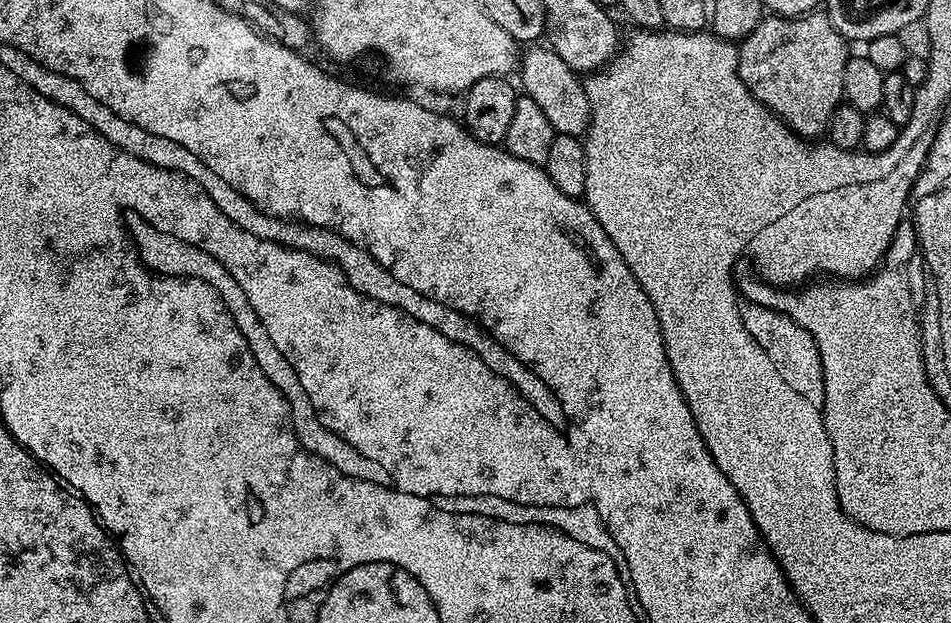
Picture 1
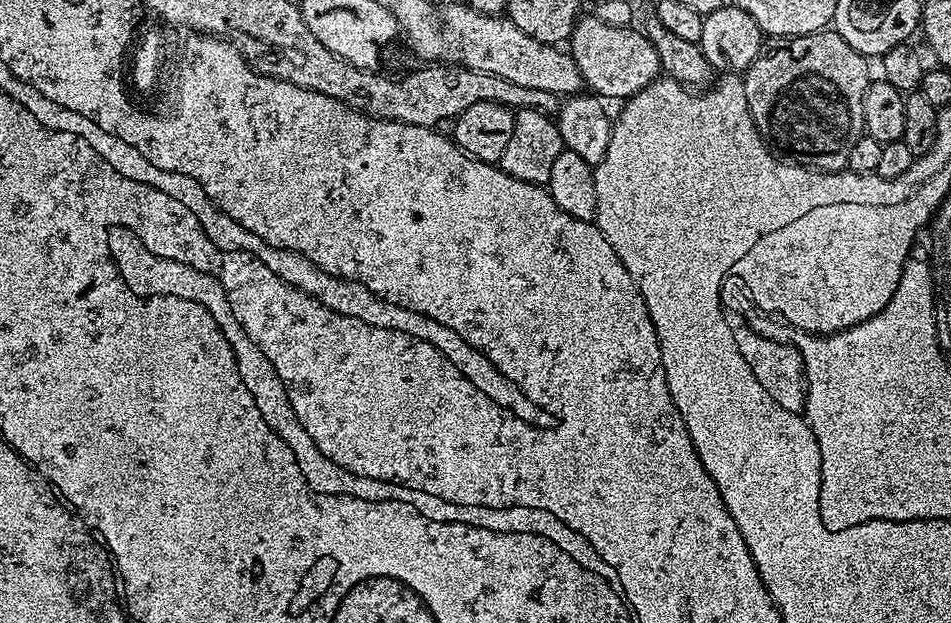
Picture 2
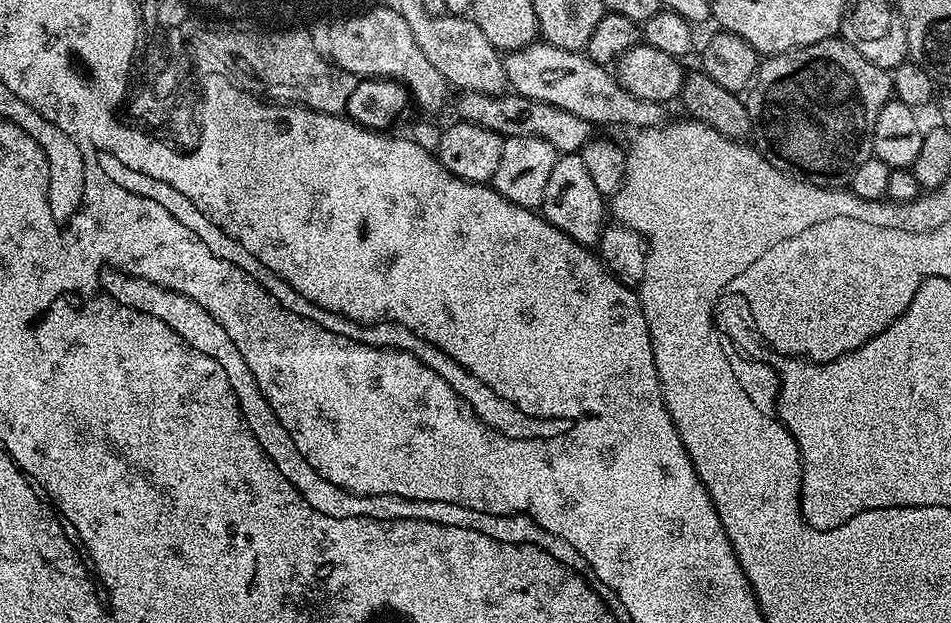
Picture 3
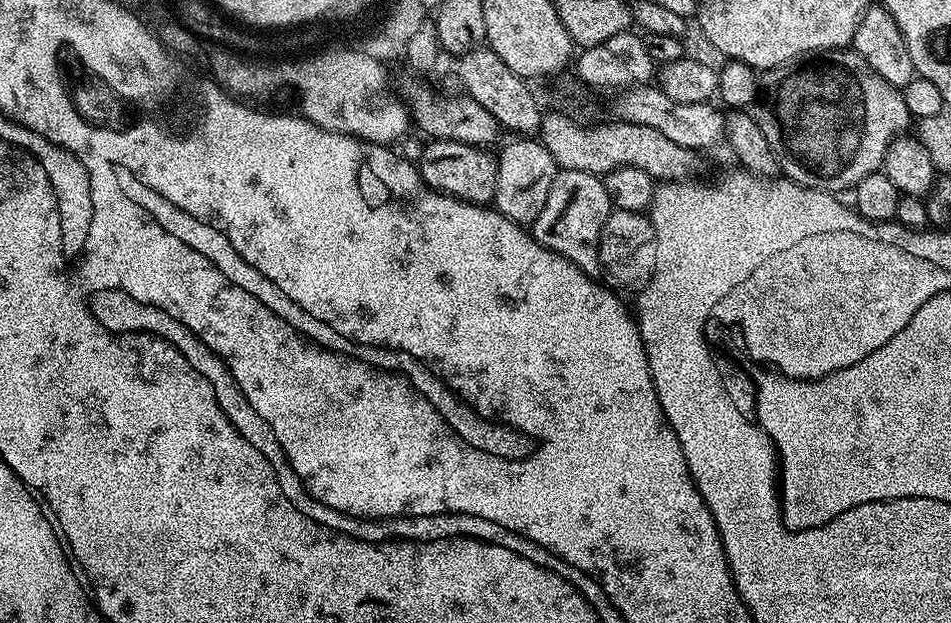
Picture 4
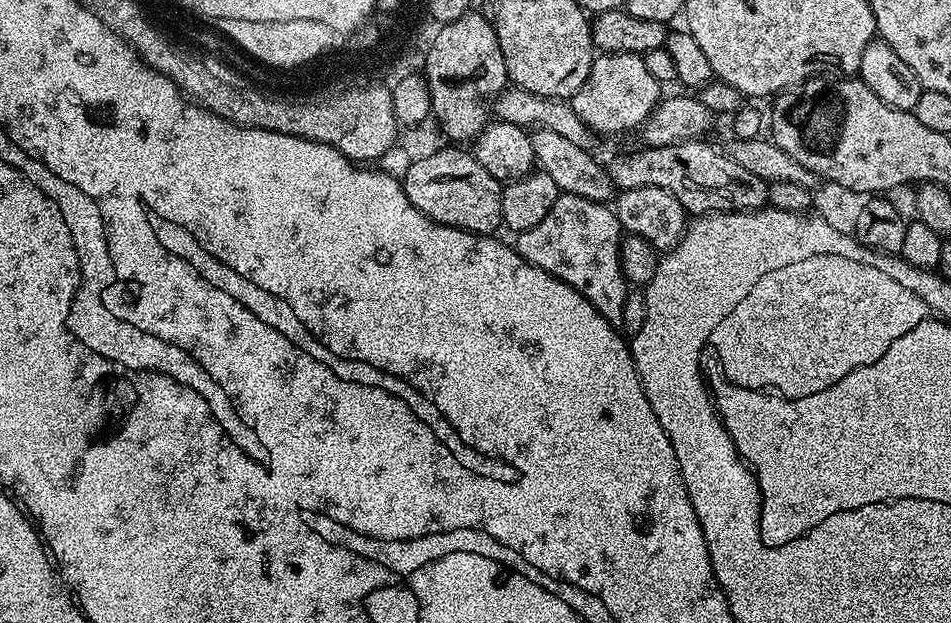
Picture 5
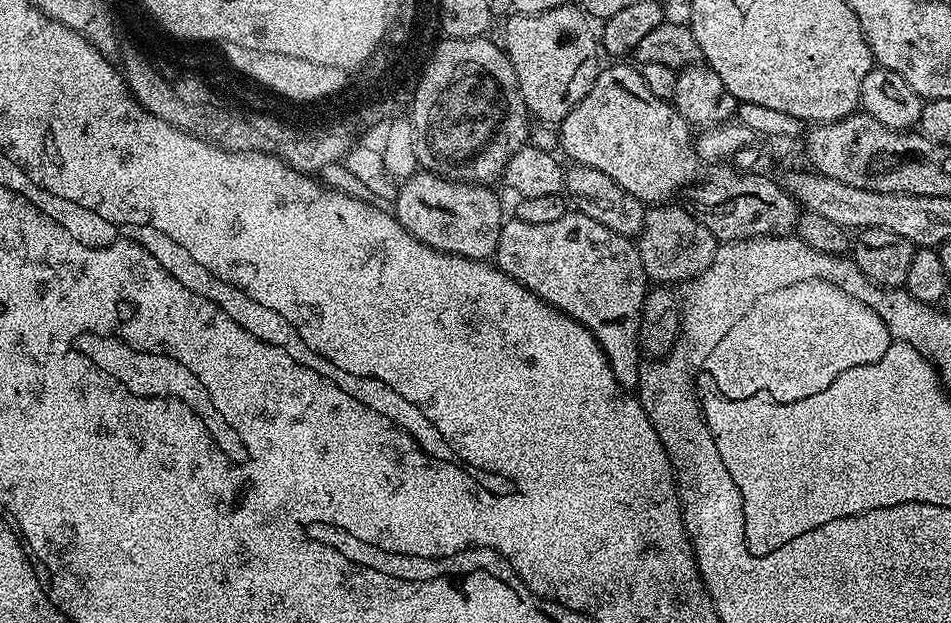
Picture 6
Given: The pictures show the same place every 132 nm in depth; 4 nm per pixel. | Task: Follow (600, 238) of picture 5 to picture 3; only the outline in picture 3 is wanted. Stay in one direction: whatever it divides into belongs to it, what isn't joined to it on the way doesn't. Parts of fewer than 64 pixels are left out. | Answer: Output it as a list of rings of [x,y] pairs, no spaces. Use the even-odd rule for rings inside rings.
[[[564,154],[557,158],[554,170],[550,170],[550,182],[546,182],[546,194],[542,205],[544,219],[550,221],[558,230],[562,230],[562,234],[574,238],[574,242],[585,246],[596,246],[599,245],[601,232],[606,227],[604,212],[606,216],[606,198],[598,190],[598,186],[594,186],[594,181],[590,179],[590,174],[586,170],[586,162],[582,162],[580,155]]]

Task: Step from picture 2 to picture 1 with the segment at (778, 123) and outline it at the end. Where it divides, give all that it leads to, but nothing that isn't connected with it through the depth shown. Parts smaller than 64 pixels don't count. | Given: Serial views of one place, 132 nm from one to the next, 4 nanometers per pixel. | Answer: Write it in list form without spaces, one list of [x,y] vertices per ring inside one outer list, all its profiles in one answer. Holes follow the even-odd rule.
[[[817,10],[807,16],[793,17],[768,14],[745,40],[739,41],[736,69],[752,97],[779,116],[797,136],[820,138],[827,133],[834,110],[844,100],[842,74],[846,70],[850,55],[847,47],[849,45],[844,37],[823,11]]]

